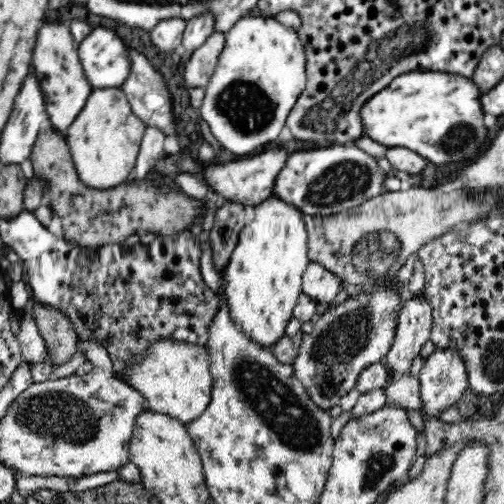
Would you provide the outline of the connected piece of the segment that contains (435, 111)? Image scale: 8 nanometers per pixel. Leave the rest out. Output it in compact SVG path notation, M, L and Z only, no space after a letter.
M447 72L400 74L363 109L367 136L384 147L402 147L437 167L468 164L491 146L480 87L473 78Z

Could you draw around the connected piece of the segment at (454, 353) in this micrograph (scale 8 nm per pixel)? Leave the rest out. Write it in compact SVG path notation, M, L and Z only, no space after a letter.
M452 347L436 348L425 358L418 378L424 409L434 416L456 406L469 387L462 353Z

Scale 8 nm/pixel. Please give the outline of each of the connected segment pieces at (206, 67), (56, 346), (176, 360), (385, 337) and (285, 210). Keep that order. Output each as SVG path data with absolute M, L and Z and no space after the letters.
M213 32L198 50L194 50L192 58L184 64L183 79L188 89L207 85L224 45L225 35Z
M30 303L34 320L45 344L45 354L49 364L54 368L70 362L79 350L79 338L72 325L61 312L44 308L41 304Z
M162 338L144 350L142 360L128 366L126 371L129 376L126 383L144 395L147 410L165 414L186 425L198 420L212 400L213 377L206 347L198 348Z
M380 284L365 286L364 293L351 296L345 303L324 313L315 321L315 328L303 336L297 355L292 361L295 378L303 384L306 394L318 408L327 410L340 404L340 398L357 386L363 370L374 363L383 362L392 344L397 312L404 298L398 301L393 287L384 290Z
M270 195L266 200L259 202L254 206L254 218L250 220L250 222L246 223L246 226L243 226L242 230L240 230L240 236L238 236L238 244L236 244L236 248L232 251L230 255L228 264L225 266L224 272L224 280L225 280L225 293L226 297L228 297L228 309L230 309L230 315L234 317L236 322L240 323L240 326L244 327L244 331L246 331L246 335L248 337L252 337L254 341L268 347L271 350L271 346L273 342L279 337L282 336L282 333L285 332L285 326L288 320L292 318L293 308L296 306L298 297L302 294L303 282L302 276L306 267L311 263L310 257L308 257L308 248L309 248L309 235L306 227L306 221L304 221L305 214L292 203L288 203L288 201L284 201L278 197L278 195Z

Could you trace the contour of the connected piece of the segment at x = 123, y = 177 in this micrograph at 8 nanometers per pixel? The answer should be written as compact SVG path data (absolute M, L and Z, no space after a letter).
M94 88L83 112L66 132L69 154L81 184L93 190L110 190L126 184L137 163L146 129L142 120L134 117L120 88Z

